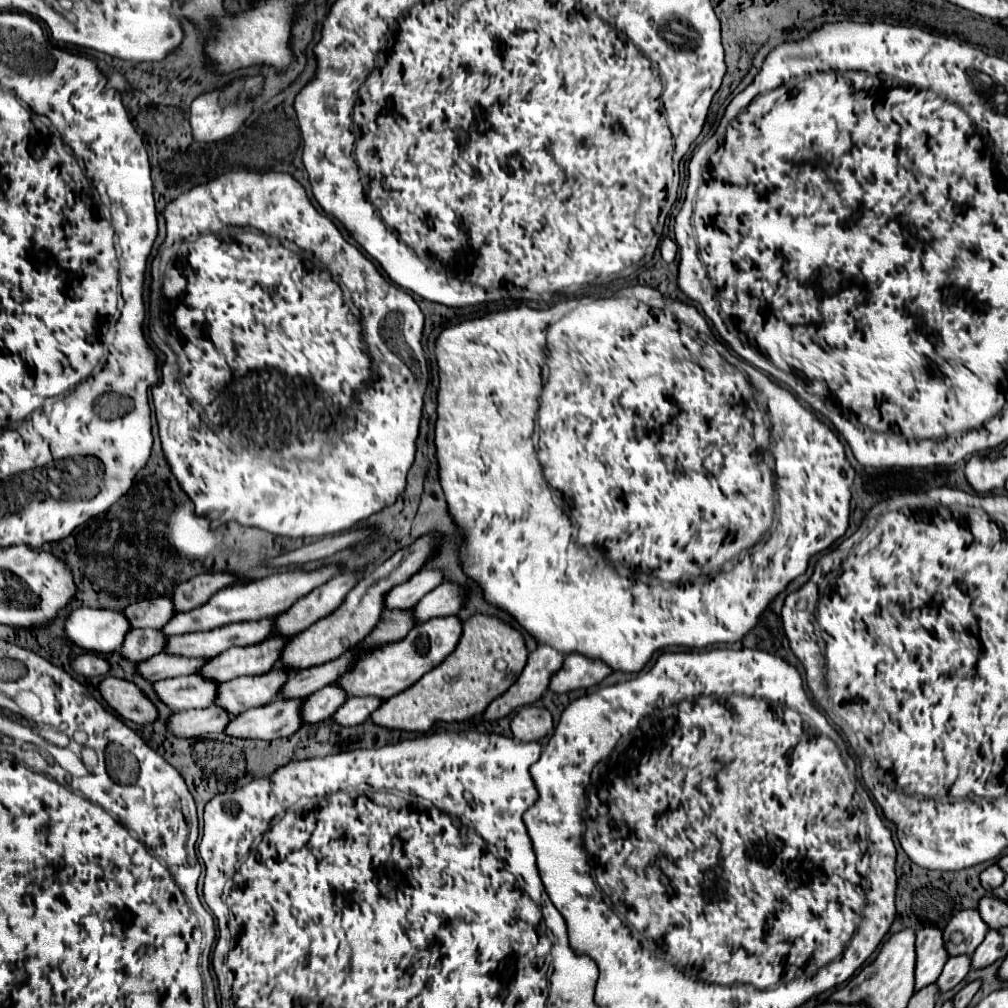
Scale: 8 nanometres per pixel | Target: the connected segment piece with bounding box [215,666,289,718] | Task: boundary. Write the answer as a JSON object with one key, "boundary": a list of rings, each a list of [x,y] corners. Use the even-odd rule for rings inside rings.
{"boundary":[[[275,666],[267,674],[243,676],[231,682],[221,682],[215,696],[215,706],[231,714],[231,718],[249,708],[265,706],[275,698],[275,694],[279,694],[287,676],[289,672],[285,668]]]}

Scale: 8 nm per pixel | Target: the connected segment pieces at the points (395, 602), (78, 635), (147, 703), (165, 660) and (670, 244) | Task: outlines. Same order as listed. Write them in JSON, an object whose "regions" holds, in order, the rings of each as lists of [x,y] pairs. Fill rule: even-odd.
{"regions":[[[[419,570],[415,572],[407,582],[393,586],[385,598],[385,610],[403,610],[403,608],[411,608],[415,606],[415,602],[419,602],[419,598],[423,598],[423,594],[427,594],[429,590],[433,590],[435,586],[439,586],[443,582],[443,574],[439,570]]],[[[81,606],[65,618],[65,636],[75,646],[97,654],[119,650],[127,630],[127,618],[115,610]]],[[[107,676],[99,684],[99,692],[103,700],[125,720],[135,724],[149,724],[157,718],[157,710],[151,700],[145,698],[139,688],[127,680]]],[[[159,652],[151,660],[135,664],[135,672],[149,682],[157,682],[157,680],[173,678],[173,676],[195,674],[199,666],[203,666],[203,660],[199,658],[175,658],[171,654]]],[[[669,236],[663,240],[663,244],[660,244],[659,248],[665,262],[673,262],[675,260],[675,256],[677,256],[677,244]]]]}

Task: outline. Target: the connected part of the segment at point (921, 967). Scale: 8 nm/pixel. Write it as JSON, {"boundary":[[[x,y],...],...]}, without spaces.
{"boundary":[[[927,926],[917,932],[915,950],[917,950],[915,956],[915,992],[917,992],[939,978],[949,956],[945,950],[943,932],[933,926]]]}

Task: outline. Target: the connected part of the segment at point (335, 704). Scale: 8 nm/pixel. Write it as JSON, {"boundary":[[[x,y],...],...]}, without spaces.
{"boundary":[[[325,686],[303,698],[303,724],[317,724],[329,718],[349,696],[337,686]]]}

